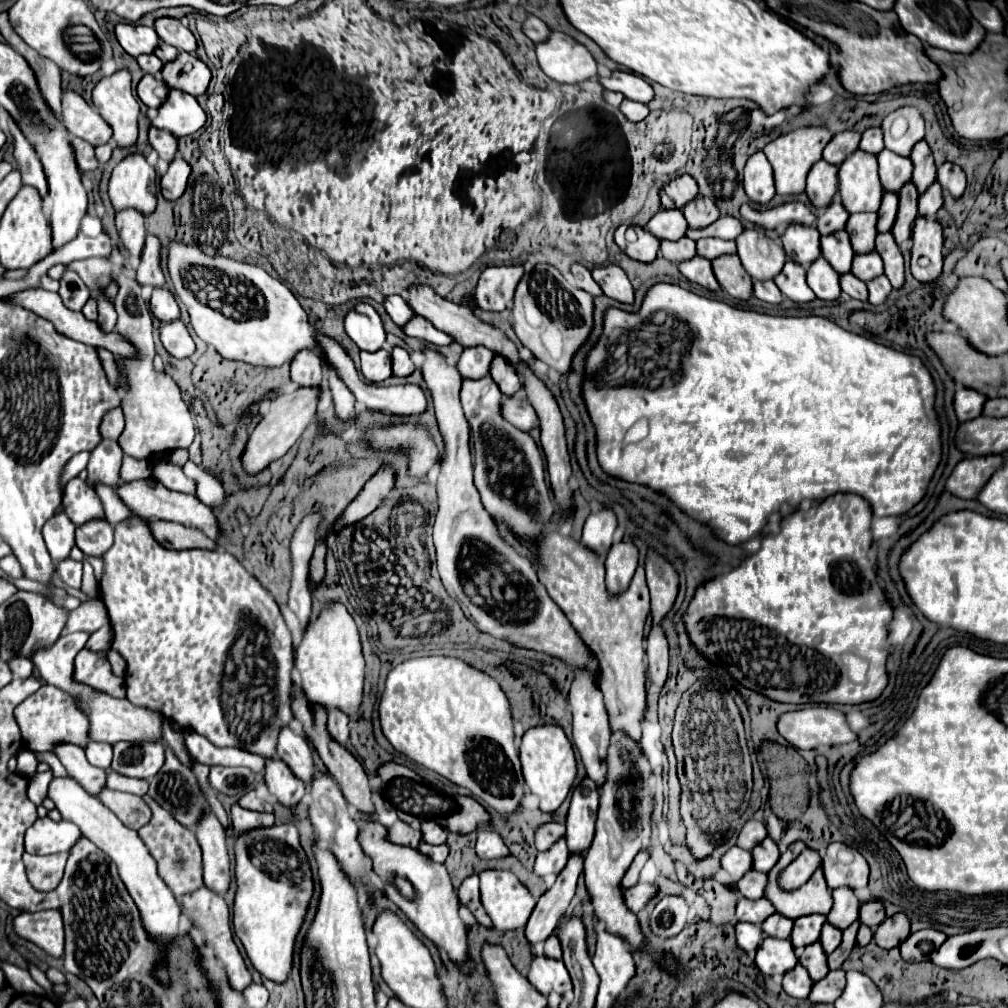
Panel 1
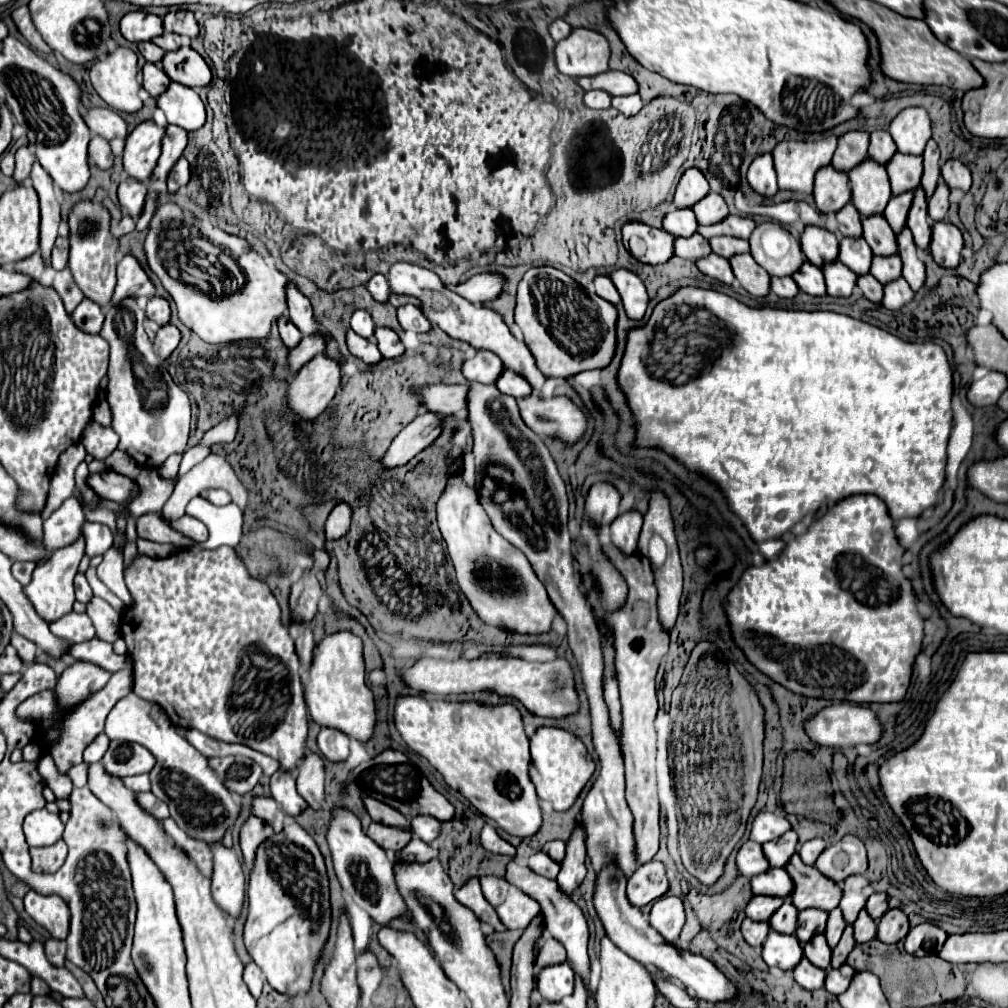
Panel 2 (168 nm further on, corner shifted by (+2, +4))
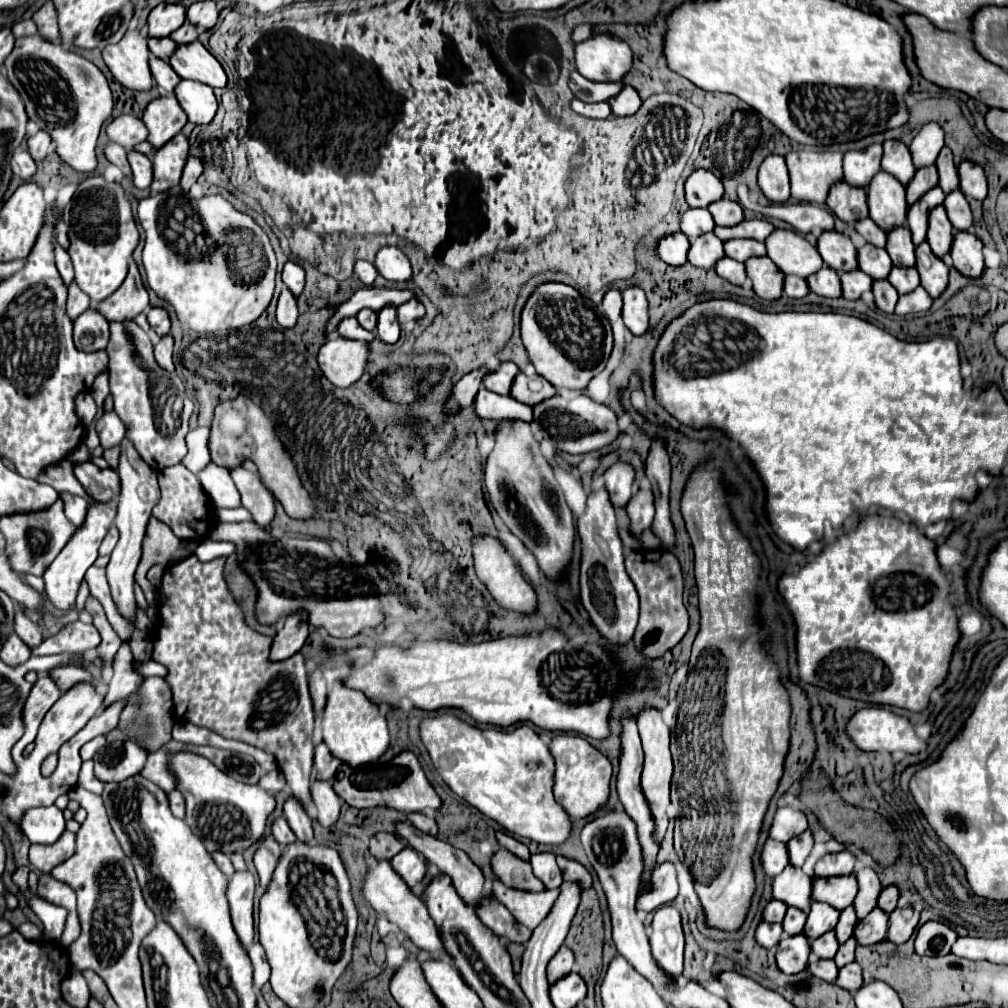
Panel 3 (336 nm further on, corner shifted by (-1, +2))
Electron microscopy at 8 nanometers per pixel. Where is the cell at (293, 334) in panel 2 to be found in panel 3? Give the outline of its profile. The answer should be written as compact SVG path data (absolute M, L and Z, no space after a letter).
M284 286L280 298L278 298L278 308L276 308L276 318L282 328L292 328L298 318L298 308L296 308L296 298L294 294Z

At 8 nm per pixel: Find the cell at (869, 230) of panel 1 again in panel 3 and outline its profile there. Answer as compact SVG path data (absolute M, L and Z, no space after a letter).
M904 226L888 232L888 244L886 244L886 252L890 254L894 266L898 268L910 268L916 264L916 256L914 256L916 246L912 244L912 232Z

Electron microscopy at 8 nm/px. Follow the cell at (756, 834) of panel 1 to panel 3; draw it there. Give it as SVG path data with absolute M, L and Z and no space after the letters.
M778 808L776 816L774 816L774 824L770 828L770 838L780 840L780 842L788 842L790 838L802 834L808 828L808 818L802 810L796 808Z

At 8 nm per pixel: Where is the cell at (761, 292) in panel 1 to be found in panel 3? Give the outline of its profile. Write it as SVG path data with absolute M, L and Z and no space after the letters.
M786 276L786 280L784 280L784 292L790 298L804 298L810 290L808 290L808 284L806 284L804 278Z

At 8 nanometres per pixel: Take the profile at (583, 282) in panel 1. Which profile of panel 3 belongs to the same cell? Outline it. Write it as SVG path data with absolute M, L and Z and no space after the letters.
M608 290L604 294L604 300L602 300L602 310L606 314L606 318L610 322L616 322L620 320L620 312L622 312L622 294L618 290Z

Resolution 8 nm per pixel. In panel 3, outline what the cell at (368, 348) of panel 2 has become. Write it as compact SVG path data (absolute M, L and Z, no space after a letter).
M354 316L340 320L338 334L344 336L344 338L354 338L354 340L362 340L362 342L372 342L372 340L374 340L372 332L364 330L364 328L358 324L358 320L356 320Z

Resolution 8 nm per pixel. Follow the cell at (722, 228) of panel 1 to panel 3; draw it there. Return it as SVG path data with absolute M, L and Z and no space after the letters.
M754 218L754 220L744 220L744 222L740 222L740 224L732 226L732 228L720 228L720 226L714 228L716 236L718 236L720 240L724 240L724 242L726 242L726 240L732 240L732 238L752 238L752 240L764 242L774 230L776 230L776 228L774 228L768 220L758 220L758 218Z

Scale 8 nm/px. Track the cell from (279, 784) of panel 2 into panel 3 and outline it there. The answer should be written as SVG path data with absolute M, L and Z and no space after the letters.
M294 798L286 800L286 804L284 804L284 818L288 820L292 832L296 834L296 838L300 842L312 842L312 838L314 838L312 820L306 814L306 810L302 810L298 800L294 800Z

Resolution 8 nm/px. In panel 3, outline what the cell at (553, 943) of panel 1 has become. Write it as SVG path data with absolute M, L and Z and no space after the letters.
M560 946L560 950L556 952L556 956L548 962L548 982L554 984L560 978L564 978L574 966L574 954L570 948Z

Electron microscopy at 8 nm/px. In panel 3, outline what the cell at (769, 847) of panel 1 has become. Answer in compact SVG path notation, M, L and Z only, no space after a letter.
M806 830L806 832L802 832L800 836L792 838L792 840L788 842L790 864L792 864L792 866L802 866L802 864L806 862L806 858L808 858L812 846L814 846L814 838L812 838L812 832L810 832L810 830Z

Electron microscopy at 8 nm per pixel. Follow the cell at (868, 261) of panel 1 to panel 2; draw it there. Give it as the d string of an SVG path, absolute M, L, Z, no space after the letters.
M873 256L873 264L869 270L881 284L891 282L901 276L901 258L899 256Z

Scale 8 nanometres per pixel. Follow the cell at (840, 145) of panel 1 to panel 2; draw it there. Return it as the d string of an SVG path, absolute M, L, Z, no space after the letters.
M855 130L839 136L837 150L831 160L833 168L847 172L859 162L863 162L867 158L867 144L869 144L869 132L863 130Z

